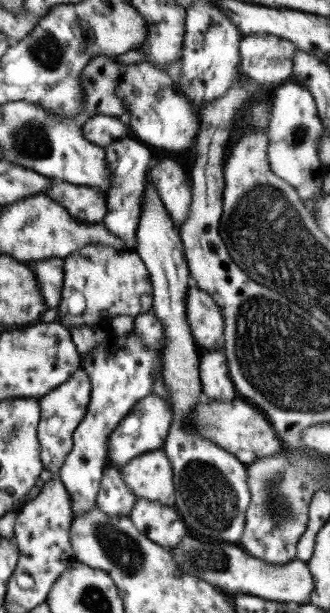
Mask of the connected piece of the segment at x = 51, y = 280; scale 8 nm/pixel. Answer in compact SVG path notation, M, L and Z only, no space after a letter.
M50 258L26 265L30 267L32 274L36 275L40 293L42 293L46 305L49 306L49 310L58 307L63 288L64 260Z

